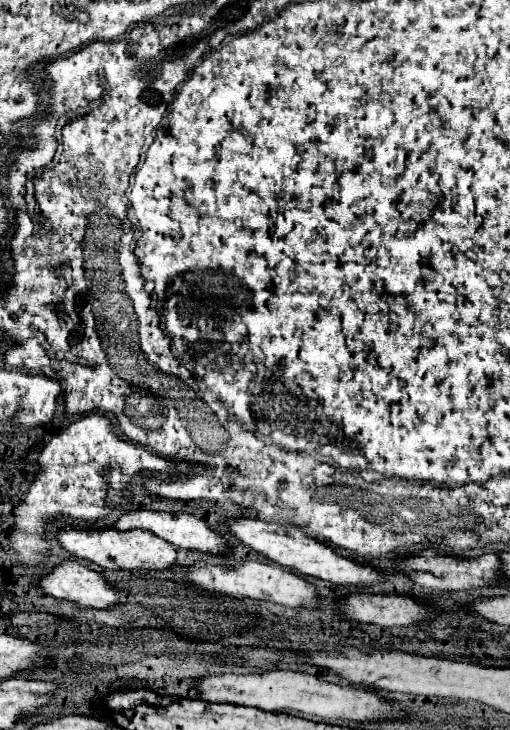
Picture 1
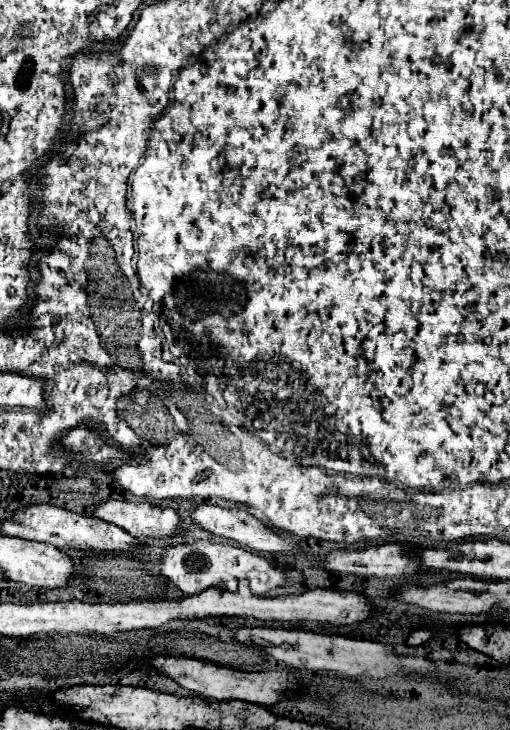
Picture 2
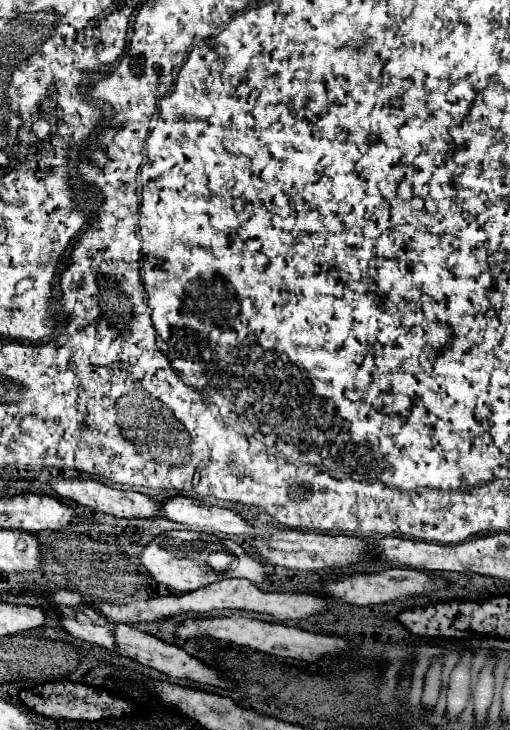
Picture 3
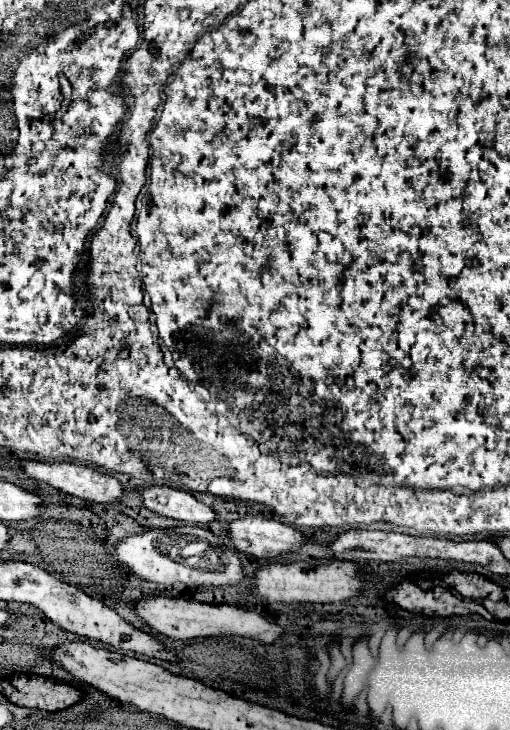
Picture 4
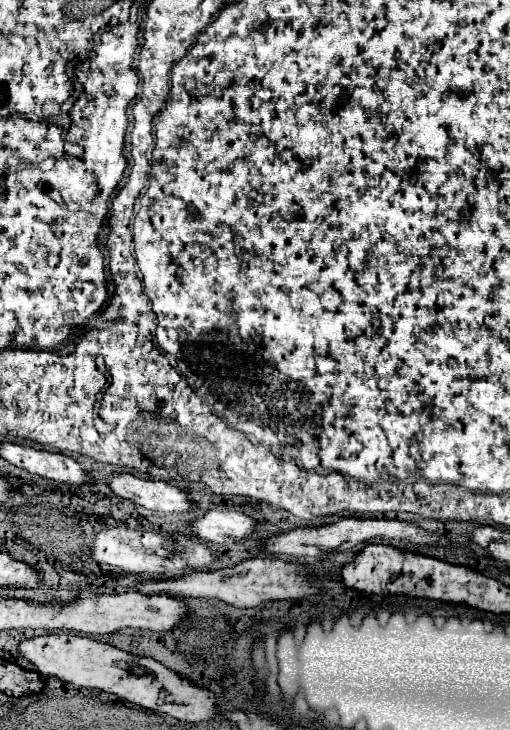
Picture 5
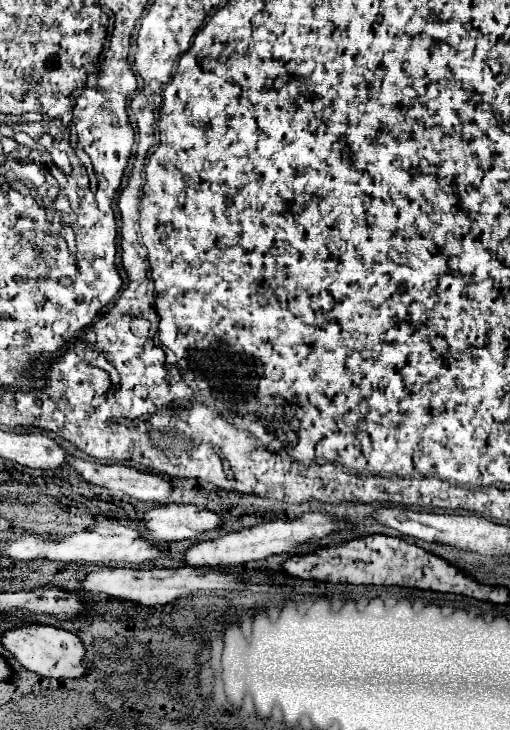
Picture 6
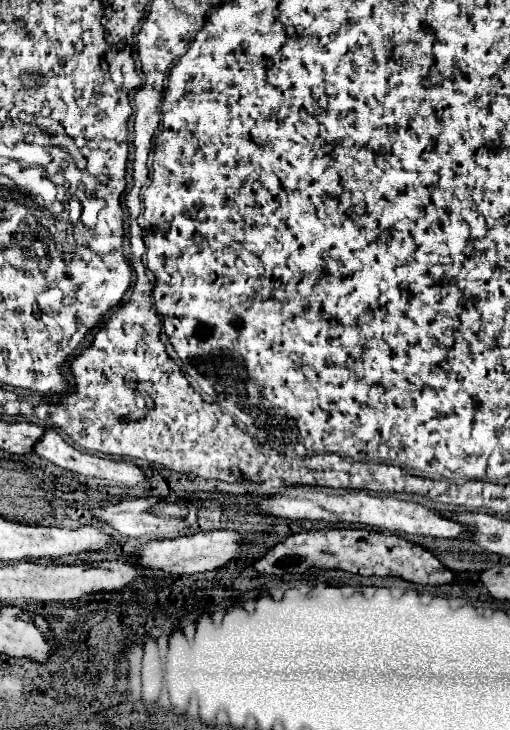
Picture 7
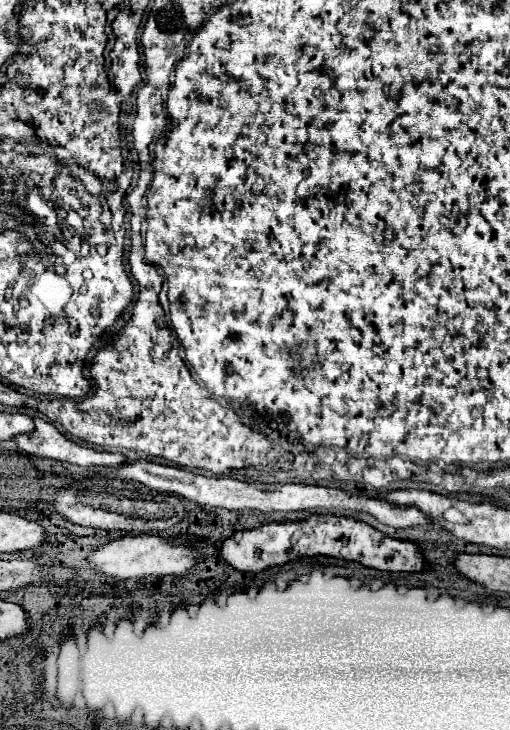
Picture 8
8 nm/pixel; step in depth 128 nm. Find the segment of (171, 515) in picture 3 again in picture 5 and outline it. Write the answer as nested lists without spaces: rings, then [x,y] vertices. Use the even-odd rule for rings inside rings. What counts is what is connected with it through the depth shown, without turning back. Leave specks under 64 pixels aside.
[[[128,472],[112,474],[110,490],[120,498],[128,498],[148,510],[184,512],[190,508],[186,494],[162,480],[144,480]]]

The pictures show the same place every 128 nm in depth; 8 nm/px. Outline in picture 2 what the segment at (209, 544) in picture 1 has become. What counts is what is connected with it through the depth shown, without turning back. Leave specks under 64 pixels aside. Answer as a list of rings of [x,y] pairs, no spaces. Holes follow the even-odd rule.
[[[110,498],[106,502],[100,502],[92,508],[94,516],[100,516],[102,520],[116,524],[124,530],[128,530],[134,536],[170,536],[176,534],[178,528],[178,514],[172,508],[156,506],[148,502],[128,502],[128,500],[116,500]]]

